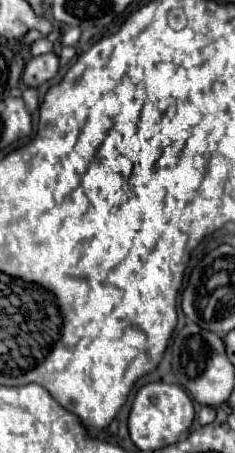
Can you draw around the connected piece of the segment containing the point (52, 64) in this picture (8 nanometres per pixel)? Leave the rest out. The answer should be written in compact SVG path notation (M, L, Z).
M46 53L40 57L32 57L22 73L22 83L26 87L40 87L50 81L58 73L58 55Z

